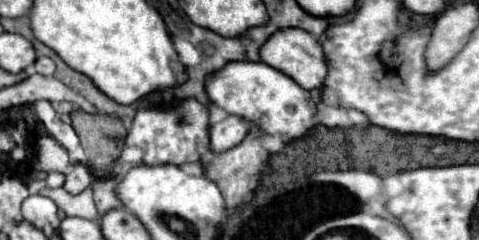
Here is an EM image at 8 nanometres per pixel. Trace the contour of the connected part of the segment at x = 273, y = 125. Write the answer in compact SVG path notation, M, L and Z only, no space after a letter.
M228 62L224 68L208 74L206 80L208 100L228 114L242 116L262 128L266 134L278 134L284 142L304 136L312 126L318 124L314 118L316 104L304 94L304 90L280 70L264 62Z

